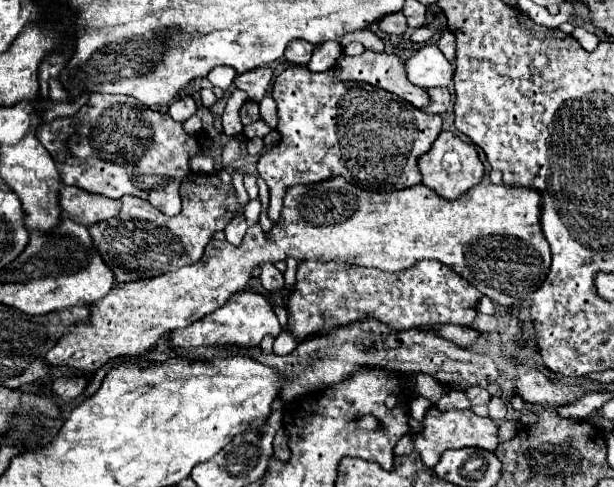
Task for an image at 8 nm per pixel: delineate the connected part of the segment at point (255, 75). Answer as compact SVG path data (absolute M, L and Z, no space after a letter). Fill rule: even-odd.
M262 67L262 69L248 71L248 73L240 75L240 77L236 79L236 85L238 85L238 89L244 89L244 91L248 93L250 99L260 101L260 99L264 97L264 89L266 89L266 85L272 83L272 77L274 77L272 69Z

